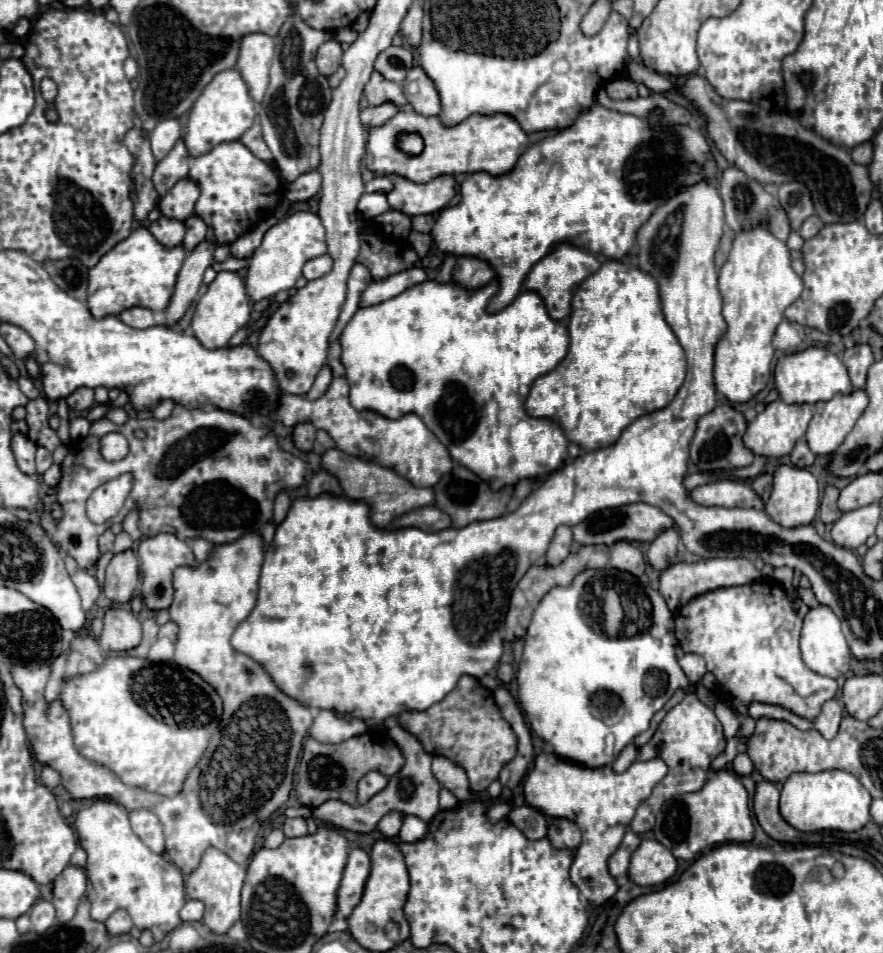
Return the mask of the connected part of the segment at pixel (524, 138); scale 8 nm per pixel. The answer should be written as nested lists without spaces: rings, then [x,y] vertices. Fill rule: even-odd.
[[[400,110],[386,124],[370,128],[366,140],[366,156],[364,164],[370,172],[376,174],[398,174],[416,184],[424,184],[432,178],[444,174],[472,174],[472,172],[488,172],[488,174],[506,174],[514,168],[518,156],[528,146],[528,134],[520,128],[520,124],[506,114],[482,116],[474,114],[456,126],[444,126],[438,116],[420,116],[416,112]],[[402,132],[416,132],[424,140],[424,150],[420,154],[406,154],[396,146],[396,140]]]

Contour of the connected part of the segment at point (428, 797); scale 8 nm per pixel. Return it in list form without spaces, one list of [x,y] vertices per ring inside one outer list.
[[[402,726],[390,728],[388,734],[398,744],[398,748],[402,750],[402,754],[406,758],[404,768],[400,768],[400,772],[396,772],[396,776],[388,778],[388,788],[384,788],[384,792],[378,792],[366,804],[356,804],[356,806],[344,804],[342,800],[326,800],[318,808],[314,808],[314,816],[318,820],[322,820],[322,822],[326,820],[328,824],[342,826],[344,830],[352,830],[352,832],[372,832],[376,828],[376,824],[380,822],[380,818],[384,818],[388,812],[394,812],[394,810],[402,812],[402,814],[418,816],[424,822],[430,822],[434,818],[434,814],[438,812],[440,782],[432,776],[432,770],[430,770],[432,754],[428,754],[422,748],[422,744],[418,742],[418,738],[412,736],[410,732],[406,732]]]

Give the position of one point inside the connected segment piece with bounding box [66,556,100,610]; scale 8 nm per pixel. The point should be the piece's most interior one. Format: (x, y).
(88, 588)

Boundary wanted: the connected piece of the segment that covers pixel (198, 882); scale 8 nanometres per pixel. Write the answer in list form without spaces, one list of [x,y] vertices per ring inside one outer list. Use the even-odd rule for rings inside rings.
[[[208,848],[198,864],[198,868],[186,876],[186,896],[202,900],[206,904],[204,926],[208,926],[216,934],[224,934],[236,920],[240,920],[240,888],[244,884],[246,868],[236,864],[228,854],[218,848]]]

